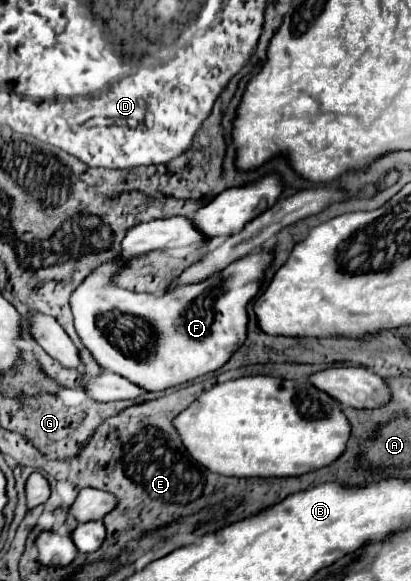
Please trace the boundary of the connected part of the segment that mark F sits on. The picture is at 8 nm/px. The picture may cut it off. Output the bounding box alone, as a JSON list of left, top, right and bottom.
[70,217,272,391]

